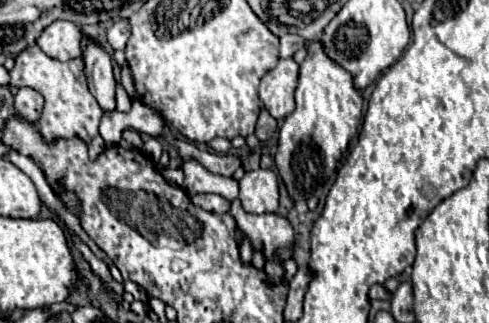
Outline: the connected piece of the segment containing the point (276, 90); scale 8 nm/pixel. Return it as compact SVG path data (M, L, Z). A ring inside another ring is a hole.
M280 59L276 67L262 77L258 93L266 111L274 119L284 119L294 111L296 81L298 81L298 65L294 63L294 59Z

